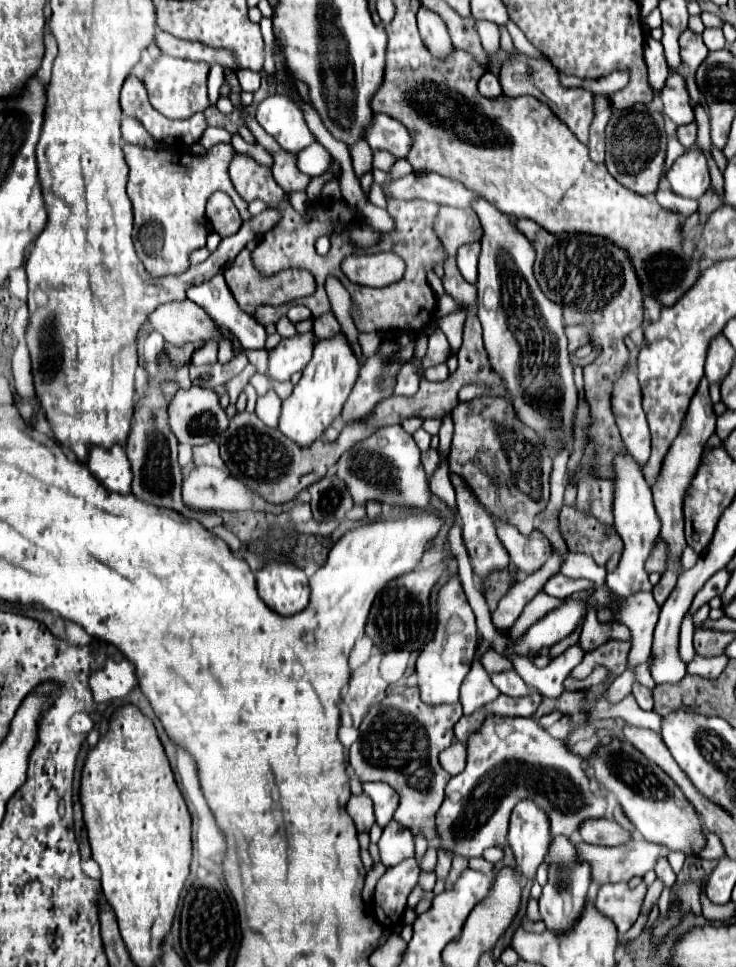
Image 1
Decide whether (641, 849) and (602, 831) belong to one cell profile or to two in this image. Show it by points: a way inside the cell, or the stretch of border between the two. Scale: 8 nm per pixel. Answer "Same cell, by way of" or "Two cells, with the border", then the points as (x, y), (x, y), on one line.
Two cells, with the border (578, 839), (580, 841), (586, 842), (587, 844), (613, 847), (620, 846), (621, 844), (626, 844), (627, 842), (634, 840), (636, 837)

